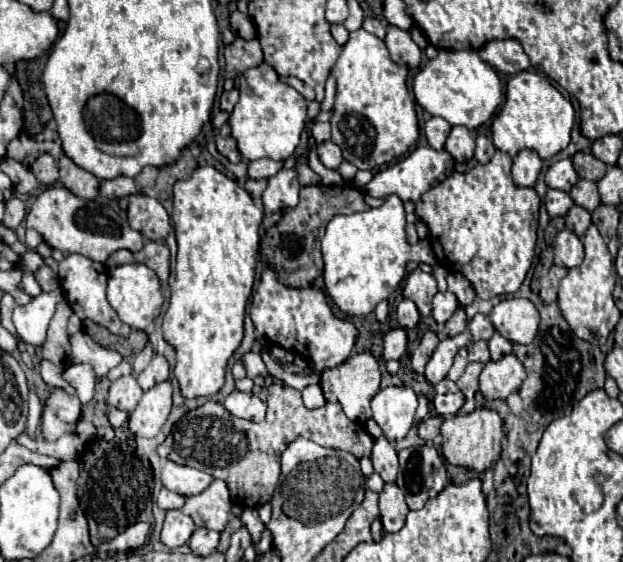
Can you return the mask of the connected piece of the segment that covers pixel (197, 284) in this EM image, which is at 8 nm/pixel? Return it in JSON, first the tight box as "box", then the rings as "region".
{"box":[172,166,264,398],"region":[[[198,166],[188,180],[174,184],[174,212],[172,222],[178,240],[176,258],[176,282],[184,290],[186,310],[192,314],[192,322],[186,332],[172,338],[176,348],[174,374],[180,382],[184,398],[212,396],[224,384],[224,368],[228,358],[240,346],[244,336],[244,312],[248,296],[252,294],[256,274],[256,250],[260,246],[260,224],[264,210],[258,208],[252,196],[232,178],[218,172],[214,166]]]}

